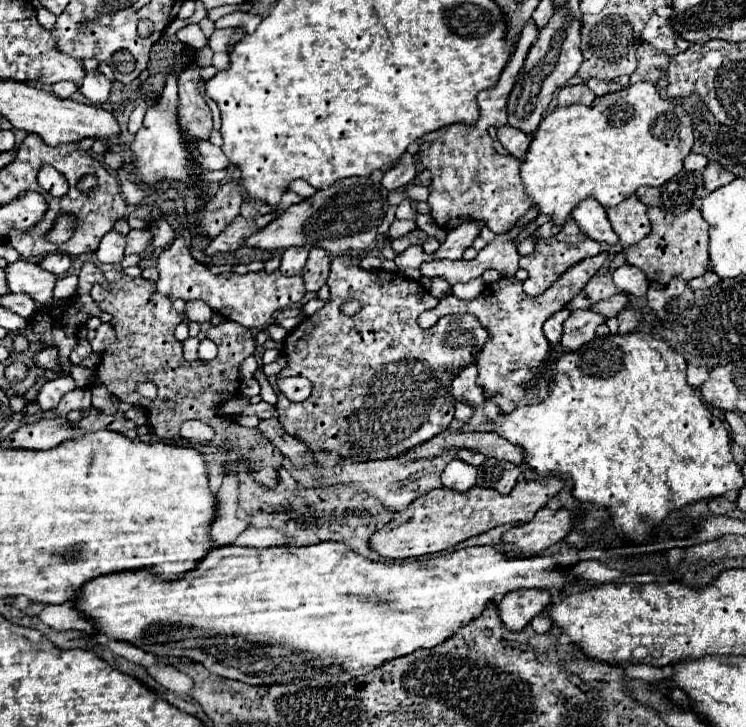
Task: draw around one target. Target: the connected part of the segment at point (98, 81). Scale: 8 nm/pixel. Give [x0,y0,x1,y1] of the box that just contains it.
[80,71,110,105]

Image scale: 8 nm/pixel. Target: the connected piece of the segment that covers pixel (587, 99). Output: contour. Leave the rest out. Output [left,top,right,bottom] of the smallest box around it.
[558,85,594,107]

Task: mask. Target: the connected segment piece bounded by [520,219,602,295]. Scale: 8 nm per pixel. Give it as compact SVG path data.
M568 219L566 225L560 229L560 233L556 233L550 239L538 241L536 243L536 251L532 255L520 257L520 267L528 271L528 279L524 283L526 293L528 295L540 295L554 279L558 279L562 273L566 273L568 267L572 267L574 263L578 263L578 261L582 261L586 257L592 257L592 255L596 255L600 251L602 251L600 243L596 243L596 241L586 239L584 235L580 235L580 231L576 229L576 223L572 219Z

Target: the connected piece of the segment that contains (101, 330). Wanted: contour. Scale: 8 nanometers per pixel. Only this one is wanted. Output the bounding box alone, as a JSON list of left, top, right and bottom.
[90,323,115,353]

